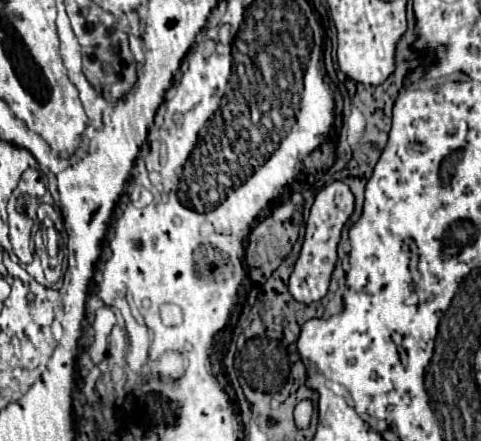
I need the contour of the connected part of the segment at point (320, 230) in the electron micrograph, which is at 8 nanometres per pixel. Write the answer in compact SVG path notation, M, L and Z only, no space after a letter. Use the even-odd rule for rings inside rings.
M334 181L332 185L324 187L316 199L314 205L310 209L310 217L306 221L306 237L304 237L304 245L300 251L300 257L294 265L294 271L290 275L290 293L296 301L300 303L314 303L320 301L328 287L330 287L330 279L332 279L332 271L336 267L338 261L338 241L342 235L342 229L346 225L346 221L350 219L350 215L354 213L354 195L348 189L348 185L344 185L342 181Z

